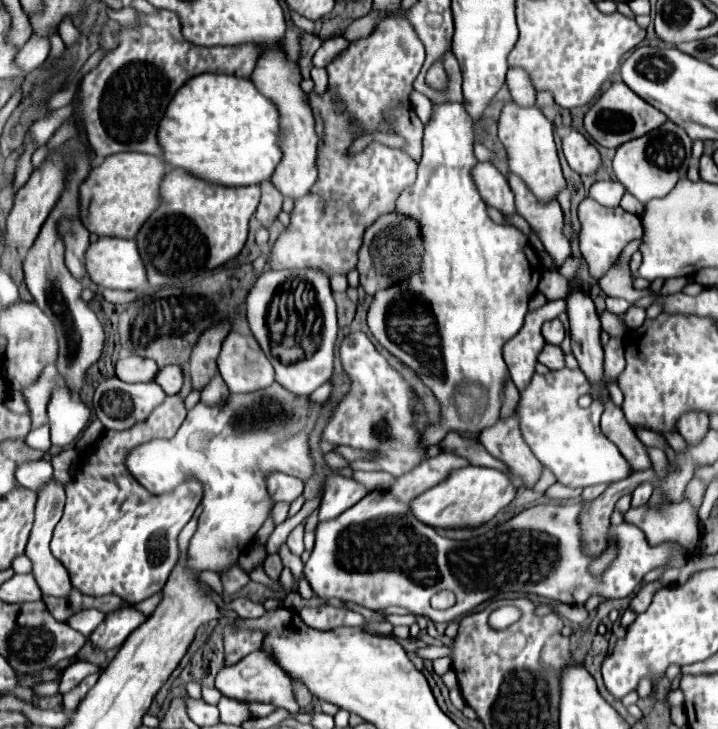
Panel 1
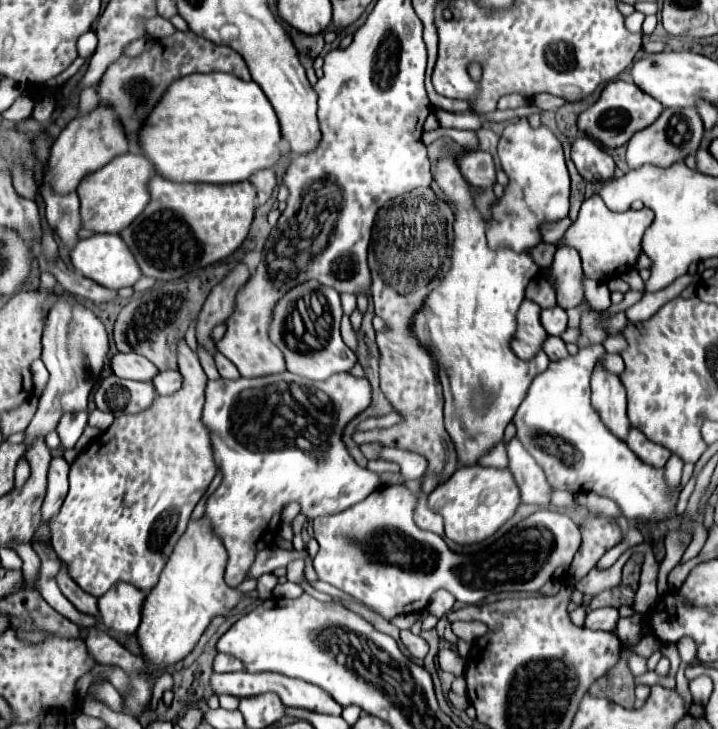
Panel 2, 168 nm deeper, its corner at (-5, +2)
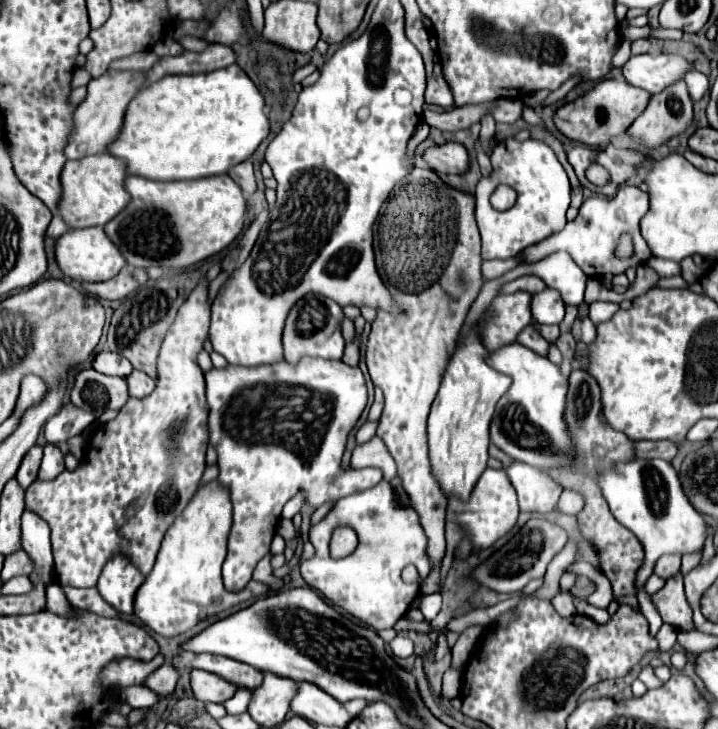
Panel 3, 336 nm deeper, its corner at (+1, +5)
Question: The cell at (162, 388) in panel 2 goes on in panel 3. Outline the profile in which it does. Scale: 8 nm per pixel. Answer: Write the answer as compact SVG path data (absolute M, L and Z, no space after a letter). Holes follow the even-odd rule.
M133 370L125 380L127 380L127 394L131 398L143 398L155 388L155 380L139 370Z

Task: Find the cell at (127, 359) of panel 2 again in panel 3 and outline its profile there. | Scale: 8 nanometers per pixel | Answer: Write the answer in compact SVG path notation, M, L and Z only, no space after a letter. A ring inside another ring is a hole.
M99 352L93 360L93 368L97 372L109 374L109 376L121 376L121 378L131 374L131 370L133 370L133 366L127 364L125 358L115 352Z

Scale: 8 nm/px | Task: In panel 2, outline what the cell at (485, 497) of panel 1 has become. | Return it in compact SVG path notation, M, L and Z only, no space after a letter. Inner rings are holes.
M459 467L441 487L429 495L429 509L445 519L445 535L461 545L479 543L491 537L505 521L509 521L519 505L519 489L509 469L495 467Z

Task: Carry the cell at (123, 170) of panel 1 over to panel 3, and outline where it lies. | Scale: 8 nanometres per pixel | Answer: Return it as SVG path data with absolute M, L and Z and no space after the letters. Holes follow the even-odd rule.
M107 152L83 160L67 160L61 172L61 200L57 214L69 228L105 226L129 202L129 194L123 188L125 176L125 162Z

